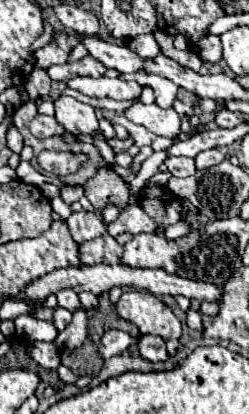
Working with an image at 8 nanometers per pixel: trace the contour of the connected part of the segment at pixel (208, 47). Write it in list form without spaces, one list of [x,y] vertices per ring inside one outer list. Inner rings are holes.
[[[203,36],[197,44],[199,50],[195,50],[195,54],[203,60],[203,62],[219,62],[221,60],[221,42],[219,36]]]

